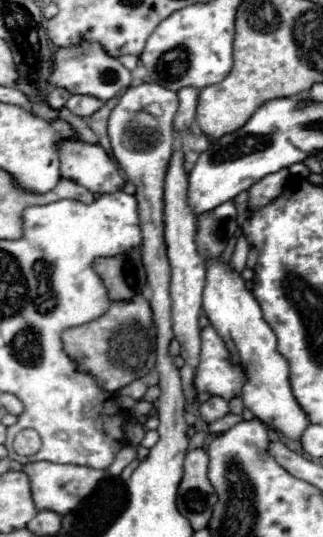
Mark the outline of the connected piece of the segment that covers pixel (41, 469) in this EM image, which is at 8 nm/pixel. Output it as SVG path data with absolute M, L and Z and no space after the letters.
M32 462L24 466L24 474L30 478L32 498L38 510L52 510L60 516L72 512L104 478L104 470L94 470L88 466L72 466L72 464L52 464L52 462Z

